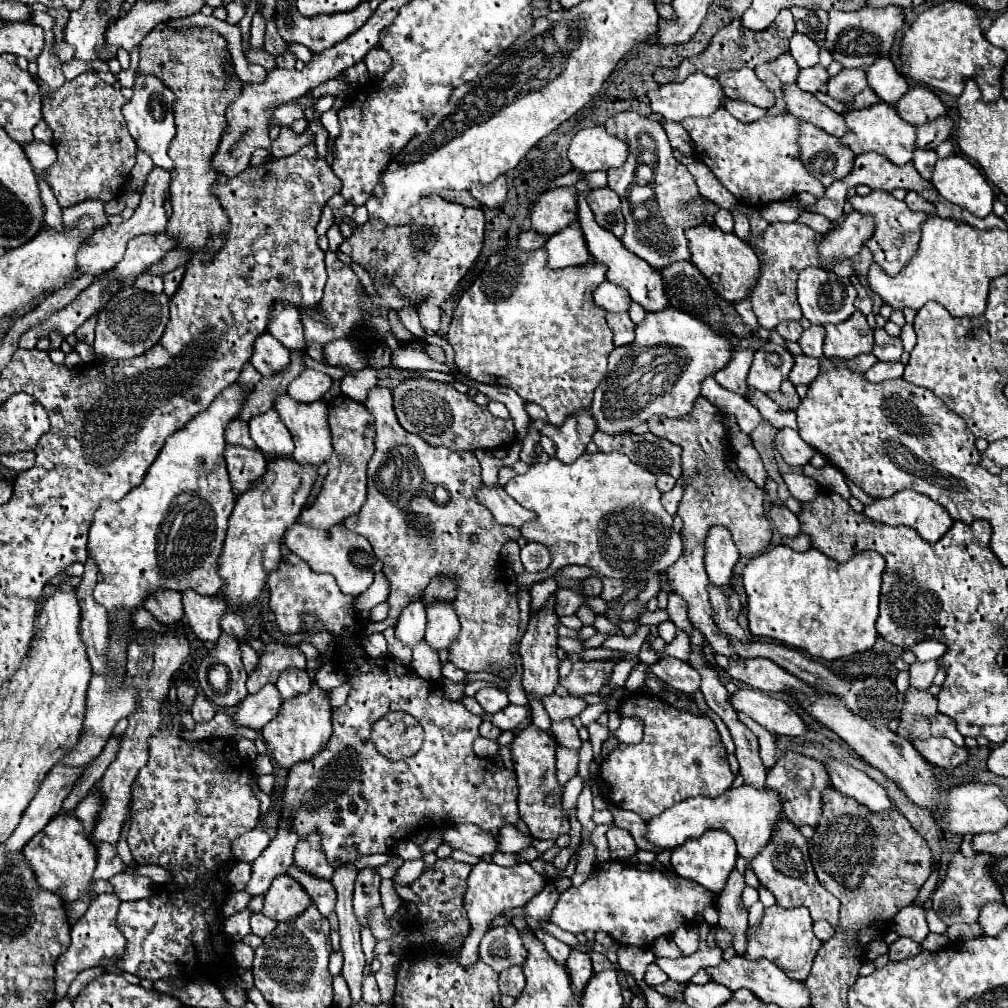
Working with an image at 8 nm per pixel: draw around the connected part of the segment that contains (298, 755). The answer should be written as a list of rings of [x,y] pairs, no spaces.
[[[312,686],[310,692],[300,696],[300,698],[292,698],[288,702],[284,702],[278,716],[274,720],[270,720],[260,730],[268,750],[272,752],[274,760],[278,762],[278,766],[284,770],[290,770],[294,764],[308,762],[316,754],[320,754],[324,744],[332,736],[330,716],[332,716],[332,710],[330,710],[330,704],[326,700],[326,692],[320,690],[318,686]]]

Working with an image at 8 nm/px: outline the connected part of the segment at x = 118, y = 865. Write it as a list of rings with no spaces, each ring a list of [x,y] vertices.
[[[98,842],[96,850],[98,850],[98,866],[94,870],[94,880],[100,880],[100,878],[108,880],[108,878],[128,870],[128,864],[120,858],[116,846],[112,846],[108,842]]]

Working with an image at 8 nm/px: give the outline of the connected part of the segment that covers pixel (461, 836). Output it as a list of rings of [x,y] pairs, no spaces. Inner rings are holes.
[[[458,824],[444,830],[444,842],[472,856],[492,856],[498,850],[498,840],[474,824]]]

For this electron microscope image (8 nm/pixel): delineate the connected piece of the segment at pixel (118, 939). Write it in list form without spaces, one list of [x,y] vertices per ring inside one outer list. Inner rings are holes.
[[[110,892],[110,894],[98,894],[92,898],[86,914],[72,926],[72,942],[70,948],[64,952],[64,962],[62,958],[58,958],[56,962],[56,1000],[62,1000],[68,992],[70,982],[86,968],[92,966],[112,966],[116,964],[116,960],[120,960],[126,954],[126,938],[122,936],[122,932],[116,926],[116,914],[118,914],[118,906],[120,906],[120,898]]]

